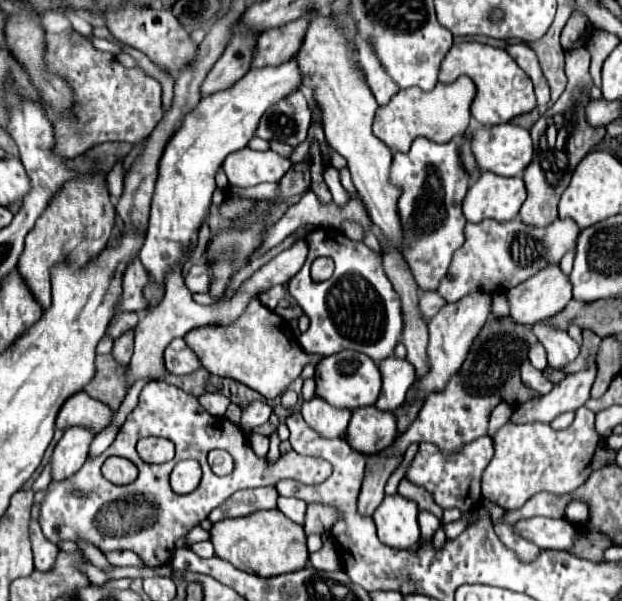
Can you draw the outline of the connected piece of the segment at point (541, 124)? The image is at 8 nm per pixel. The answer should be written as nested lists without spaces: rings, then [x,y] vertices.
[[[580,47],[566,53],[566,89],[560,95],[560,99],[534,123],[530,129],[532,141],[534,141],[534,159],[524,171],[524,183],[528,189],[528,199],[524,201],[520,209],[520,219],[534,227],[546,227],[550,221],[558,217],[556,205],[558,197],[570,183],[570,177],[582,161],[582,157],[598,143],[602,141],[606,129],[604,127],[592,127],[586,121],[586,103],[590,103],[590,89],[594,87],[590,77],[590,51],[588,47]]]

